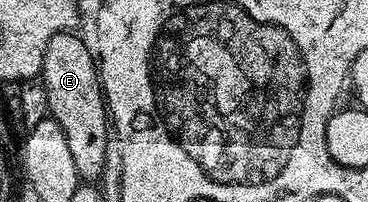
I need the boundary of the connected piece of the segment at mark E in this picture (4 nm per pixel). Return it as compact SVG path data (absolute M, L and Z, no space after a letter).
M79 33L56 34L46 44L42 81L48 97L48 112L62 128L70 144L70 154L81 179L96 180L106 164L106 144L110 140L110 115L98 77L94 50L79 38Z

